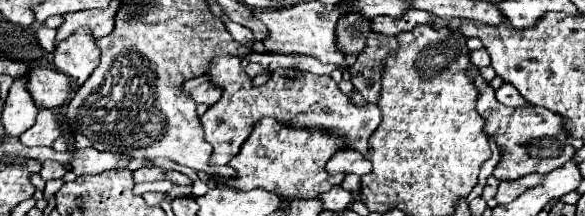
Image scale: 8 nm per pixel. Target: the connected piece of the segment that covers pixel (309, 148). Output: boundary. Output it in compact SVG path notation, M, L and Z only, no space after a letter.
M265 117L255 125L239 155L231 159L229 167L235 167L237 179L229 179L227 186L243 191L252 190L254 186L263 187L289 199L295 199L295 195L321 195L333 185L339 185L345 177L341 173L329 175L325 171L325 163L343 147L341 135L327 135L327 131L321 129L301 129Z

